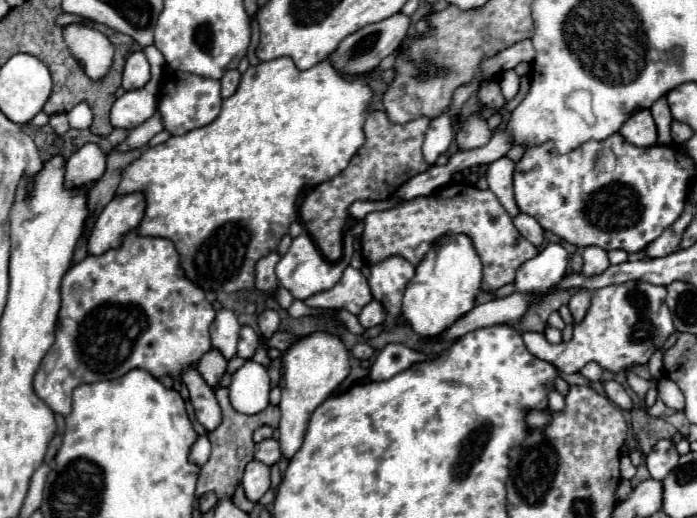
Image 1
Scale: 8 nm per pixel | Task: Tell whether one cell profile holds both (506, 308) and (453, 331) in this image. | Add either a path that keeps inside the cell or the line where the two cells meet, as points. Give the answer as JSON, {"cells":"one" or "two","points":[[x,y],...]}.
{"cells":"one","points":[[479,317]]}

